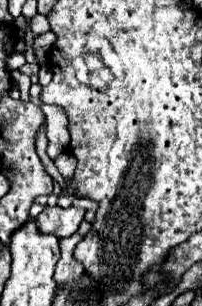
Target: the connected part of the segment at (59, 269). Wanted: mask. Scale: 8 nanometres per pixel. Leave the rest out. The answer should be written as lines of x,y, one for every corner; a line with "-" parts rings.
74,233
72,237
66,237
66,241
60,243
60,261
56,265
56,275
54,275
54,281
58,287
64,287
68,281
76,281
82,277
84,269
82,269
82,263
74,261
72,257
72,251
76,247
76,243
82,239
82,235

